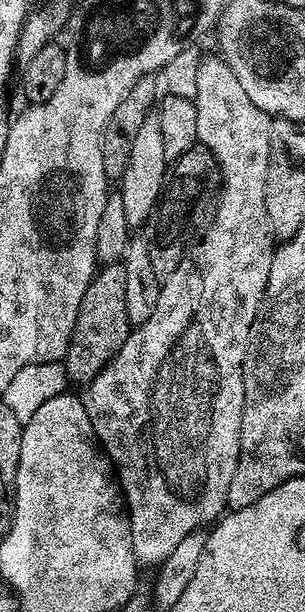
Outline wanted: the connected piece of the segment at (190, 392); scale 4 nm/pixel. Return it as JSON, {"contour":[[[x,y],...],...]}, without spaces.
{"contour":[[[221,56],[202,57],[199,64],[197,79],[196,106],[198,114],[197,142],[206,146],[221,165],[221,188],[215,202],[213,223],[206,225],[205,239],[192,247],[191,253],[184,258],[171,272],[171,276],[161,283],[159,304],[155,304],[155,312],[141,326],[134,326],[129,331],[123,348],[108,364],[95,375],[84,387],[85,394],[80,395],[81,403],[85,405],[87,416],[91,420],[93,435],[114,467],[115,477],[121,487],[125,499],[125,509],[129,516],[129,530],[133,555],[137,557],[142,567],[160,566],[171,552],[175,552],[183,541],[183,536],[198,533],[202,528],[216,523],[227,510],[227,488],[231,488],[231,476],[235,476],[235,468],[239,464],[239,448],[241,447],[241,429],[243,428],[243,404],[245,403],[245,381],[243,380],[243,364],[249,351],[249,337],[255,316],[261,307],[263,292],[267,288],[267,276],[271,276],[271,260],[275,249],[275,239],[269,232],[267,220],[267,164],[271,148],[271,118],[251,102],[250,97],[243,92],[242,85],[235,80],[235,74]]]}

